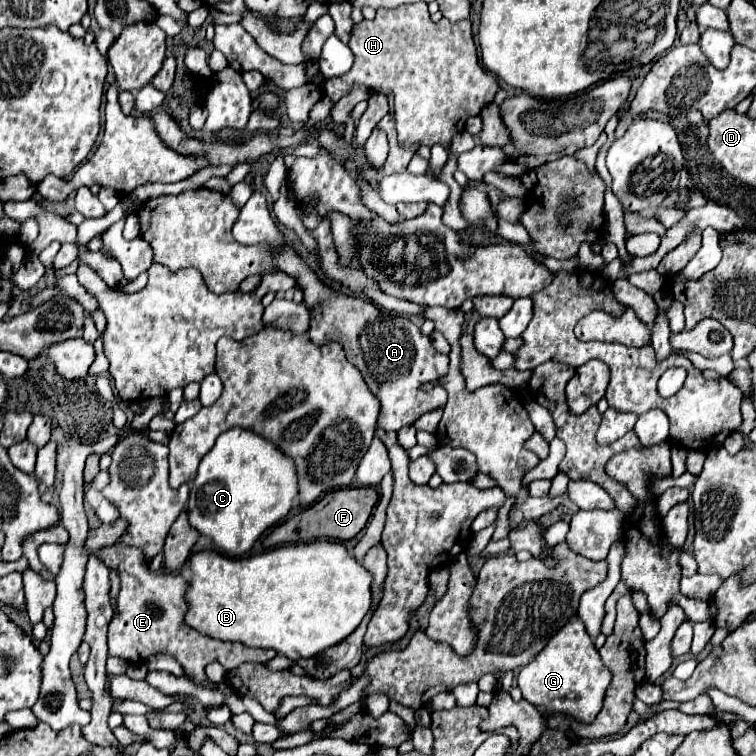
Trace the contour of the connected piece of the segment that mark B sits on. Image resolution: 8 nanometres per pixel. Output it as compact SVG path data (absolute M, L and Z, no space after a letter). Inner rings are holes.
M335 540L285 544L247 558L227 558L215 550L201 550L191 556L189 566L193 572L185 592L185 624L189 628L213 640L241 642L249 648L271 648L291 660L311 658L347 638L371 606L371 574Z

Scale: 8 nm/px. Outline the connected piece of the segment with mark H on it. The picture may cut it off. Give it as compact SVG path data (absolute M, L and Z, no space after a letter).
M417 2L393 10L377 10L375 20L355 24L349 47L353 50L353 68L328 80L324 94L336 103L351 86L363 84L367 88L393 94L393 108L397 120L397 134L403 146L421 144L451 146L451 138L465 128L469 116L481 112L485 102L493 102L497 80L487 74L477 62L477 48L471 34L471 22L431 22L427 4Z

